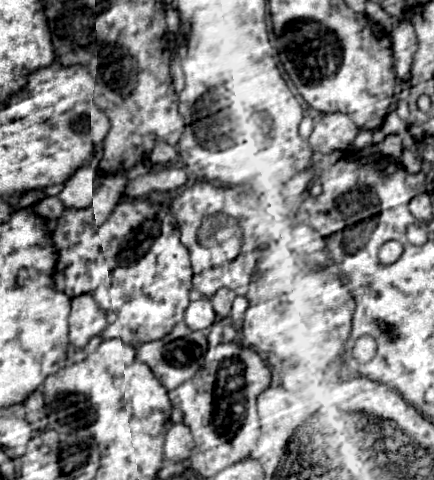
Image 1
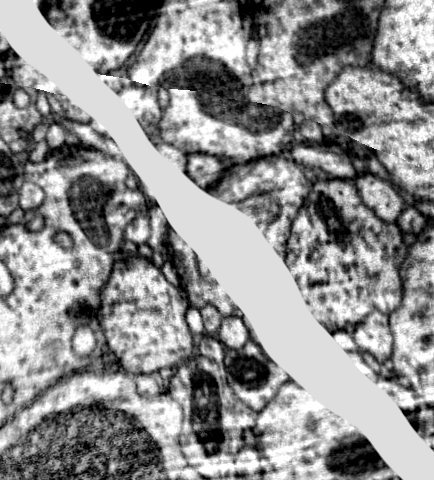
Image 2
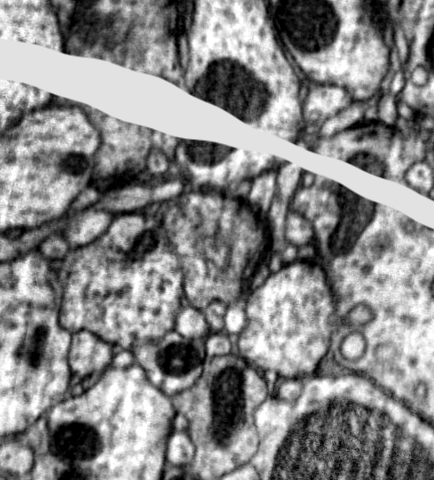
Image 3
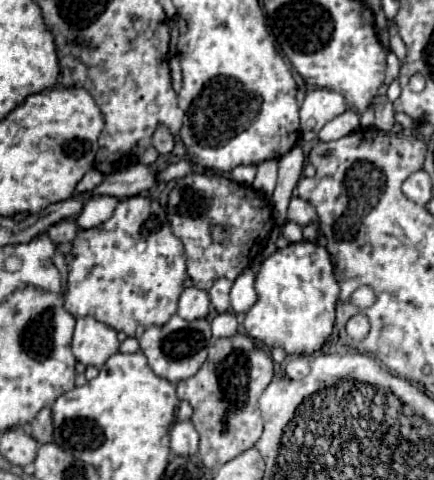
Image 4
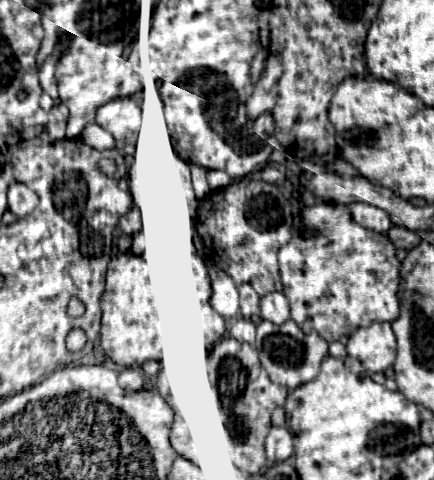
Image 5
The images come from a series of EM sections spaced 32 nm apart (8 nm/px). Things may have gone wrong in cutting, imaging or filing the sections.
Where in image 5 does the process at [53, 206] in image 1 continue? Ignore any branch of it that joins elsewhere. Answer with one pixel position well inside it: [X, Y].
[404, 239]

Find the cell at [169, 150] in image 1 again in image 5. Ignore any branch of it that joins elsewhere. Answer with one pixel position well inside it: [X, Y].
[264, 126]

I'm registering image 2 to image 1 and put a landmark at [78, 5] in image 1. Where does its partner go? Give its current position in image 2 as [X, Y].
[347, 7]

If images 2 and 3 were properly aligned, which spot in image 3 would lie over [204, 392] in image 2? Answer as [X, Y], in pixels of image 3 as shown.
[228, 388]

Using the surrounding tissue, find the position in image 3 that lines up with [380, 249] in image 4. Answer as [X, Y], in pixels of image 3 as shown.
[376, 263]

